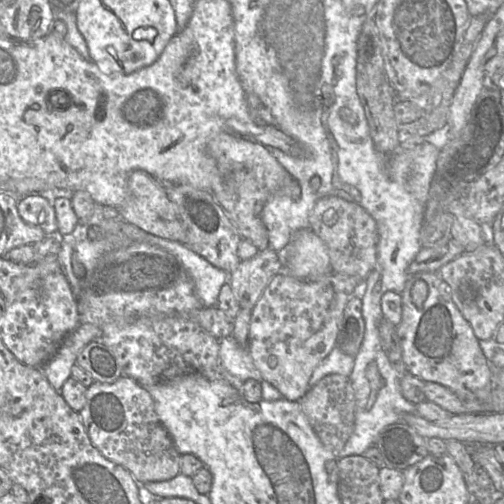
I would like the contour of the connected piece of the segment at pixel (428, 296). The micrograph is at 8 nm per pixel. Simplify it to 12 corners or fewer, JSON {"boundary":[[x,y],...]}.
{"boundary":[[438,271],[410,275],[407,372],[488,403],[492,367]]}

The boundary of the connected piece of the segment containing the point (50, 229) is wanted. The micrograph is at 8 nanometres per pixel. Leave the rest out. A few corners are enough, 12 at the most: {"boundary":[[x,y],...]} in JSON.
{"boundary":[[50,194],[18,198],[17,209],[26,223],[47,236],[57,235]]}

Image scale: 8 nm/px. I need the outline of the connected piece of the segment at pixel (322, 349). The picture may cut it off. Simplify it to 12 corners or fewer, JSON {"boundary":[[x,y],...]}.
{"boundary":[[280,272],[251,310],[262,378],[299,401],[364,281]]}

